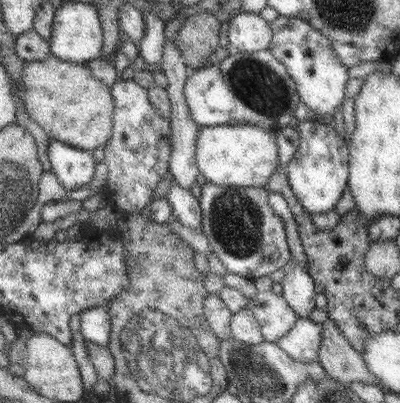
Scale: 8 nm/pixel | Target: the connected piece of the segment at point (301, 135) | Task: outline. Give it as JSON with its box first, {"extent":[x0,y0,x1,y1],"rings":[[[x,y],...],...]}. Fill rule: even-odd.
{"extent":[286,119,349,215],"rings":[[[312,119],[299,121],[295,127],[299,145],[294,158],[286,167],[291,191],[310,215],[327,213],[337,205],[347,189],[349,163],[346,161],[349,161],[349,147],[346,147],[344,139],[334,131],[332,123]]]}

